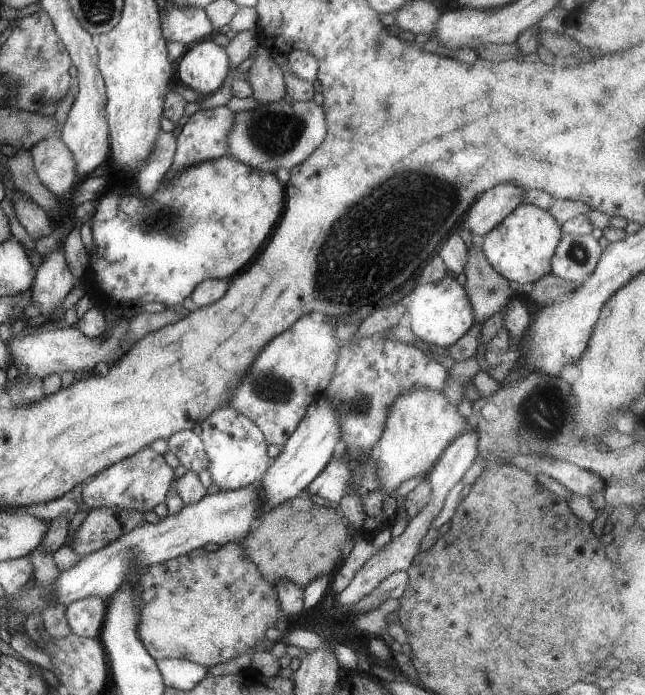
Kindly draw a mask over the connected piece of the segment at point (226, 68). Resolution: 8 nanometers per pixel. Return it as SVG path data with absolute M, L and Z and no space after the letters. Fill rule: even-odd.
M212 37L186 48L178 61L180 80L201 98L220 90L231 70L226 50L218 46Z

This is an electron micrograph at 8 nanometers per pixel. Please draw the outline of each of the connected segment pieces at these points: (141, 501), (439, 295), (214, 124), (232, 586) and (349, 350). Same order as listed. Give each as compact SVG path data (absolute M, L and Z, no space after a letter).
M151 447L142 448L129 458L104 468L94 480L90 480L82 489L82 500L90 509L120 508L120 510L136 510L136 512L154 511L160 503L164 503L173 470L160 454Z
M451 274L439 282L416 286L416 290L408 298L410 298L410 304L406 311L410 316L410 329L417 336L417 340L427 342L428 345L448 349L454 342L465 336L466 332L475 324L472 304L466 296L466 290Z
M218 106L210 110L201 110L190 116L190 120L184 124L184 128L180 130L177 138L177 148L172 160L172 166L165 175L166 178L174 178L178 176L182 170L196 166L200 162L208 162L216 158L228 155L228 134L234 126L234 113L227 106Z
M228 543L214 552L205 552L203 548L192 550L168 562L150 566L138 574L136 586L140 592L138 638L156 661L173 657L210 669L253 652L256 644L265 638L266 630L276 628L274 624L280 618L286 618L280 610L275 586L262 578L258 566L246 558L240 543Z
M387 337L351 338L342 342L338 350L338 361L334 366L334 376L324 388L326 400L332 400L334 412L340 426L340 443L350 466L364 464L373 457L373 450L382 438L390 404L406 390L426 388L444 390L448 371L444 364L426 356L418 348L388 340Z

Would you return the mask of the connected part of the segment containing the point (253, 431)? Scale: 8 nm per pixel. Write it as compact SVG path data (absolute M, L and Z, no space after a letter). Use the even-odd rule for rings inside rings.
M228 406L214 410L201 423L200 428L200 439L208 456L208 472L212 476L212 484L217 484L220 491L240 490L244 486L252 486L258 483L270 468L272 458L267 454L269 445L262 430L234 408Z

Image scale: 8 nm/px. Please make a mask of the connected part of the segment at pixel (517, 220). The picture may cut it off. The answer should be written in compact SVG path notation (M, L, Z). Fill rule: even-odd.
M519 205L481 240L488 264L510 282L530 284L551 274L551 261L562 239L560 224L548 211L532 205Z

